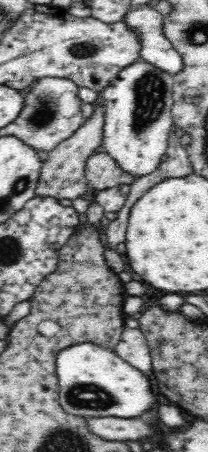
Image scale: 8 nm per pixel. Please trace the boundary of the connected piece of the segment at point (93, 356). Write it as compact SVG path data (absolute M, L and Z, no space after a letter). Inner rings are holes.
M82 342L60 350L56 356L56 375L59 387L59 403L62 409L69 414L81 417L136 418L149 408L159 404L159 395L154 395L151 389L151 380L143 371L125 362L111 349L101 347L92 342Z

